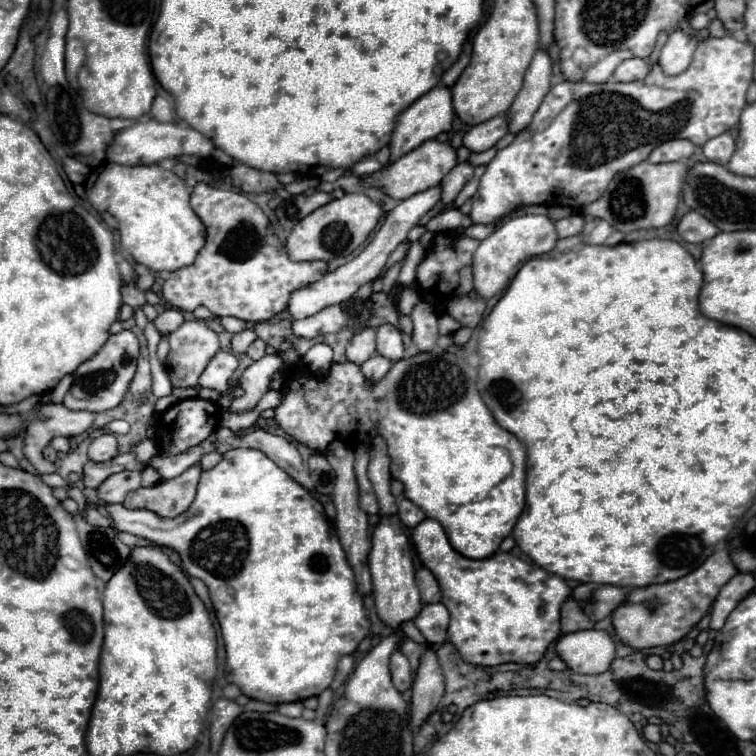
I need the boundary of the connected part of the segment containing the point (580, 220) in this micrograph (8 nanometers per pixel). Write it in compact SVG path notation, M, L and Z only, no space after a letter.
M573 214L573 216L567 216L567 218L561 218L555 222L555 228L557 228L557 234L561 238L567 238L567 236L575 236L583 230L583 224L585 224L585 218L581 214Z

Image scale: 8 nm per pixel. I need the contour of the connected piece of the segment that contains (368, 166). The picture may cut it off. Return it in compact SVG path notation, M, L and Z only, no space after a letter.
M363 158L359 162L355 162L351 168L347 168L349 172L353 172L355 176L371 176L375 172L379 172L383 168L383 164L379 164L377 160L373 158Z

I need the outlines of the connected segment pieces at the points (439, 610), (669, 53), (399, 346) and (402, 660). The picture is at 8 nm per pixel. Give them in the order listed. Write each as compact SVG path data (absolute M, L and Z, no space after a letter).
M425 604L417 618L413 618L413 624L419 628L419 632L425 636L425 640L433 646L439 646L447 638L447 624L449 624L449 612L447 608L437 604Z
M675 28L665 46L661 48L659 64L667 76L677 76L679 72L685 72L687 66L691 64L691 56L697 46L697 36L687 34L683 28Z
M383 324L381 328L377 328L377 352L391 362L403 358L403 340L399 328L391 324Z
M399 650L393 652L393 656L391 656L391 678L393 678L395 688L399 688L399 692L405 692L413 684L409 662L407 662L405 654Z

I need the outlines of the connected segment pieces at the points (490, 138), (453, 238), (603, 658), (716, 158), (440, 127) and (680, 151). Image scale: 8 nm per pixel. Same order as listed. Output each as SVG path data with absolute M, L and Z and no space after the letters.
M495 116L483 124L469 128L465 138L463 138L463 144L471 152L481 152L481 150L493 148L497 144L497 140L503 138L507 132L509 132L509 128L507 128L505 116Z
M463 228L451 230L451 232L437 232L431 246L425 252L425 258L417 266L417 290L421 294L423 302L429 302L437 314L445 314L445 304L453 298L455 288L459 286L459 272L461 268L471 264L473 252L479 246L479 240L465 236Z
M579 630L557 640L557 654L579 674L601 674L615 658L615 644L605 630Z
M729 132L719 134L719 136L715 136L715 138L711 138L709 142L703 144L705 158L709 162L721 164L721 166L725 166L731 160L733 152L735 152L735 140L733 140L733 136Z
M435 86L431 92L427 92L425 96L421 96L415 104L411 104L407 110L403 110L397 116L395 122L395 130L391 134L391 142L389 142L389 164L399 160L401 156L405 156L407 152L415 150L419 144L423 144L425 140L435 138L441 132L451 130L451 122L453 122L453 104L451 104L451 90L447 86Z
M669 140L669 142L663 142L659 148L655 148L649 156L649 160L653 164L659 164L659 162L675 162L675 160L683 160L683 158L689 158L693 154L695 146L689 142L689 140Z

